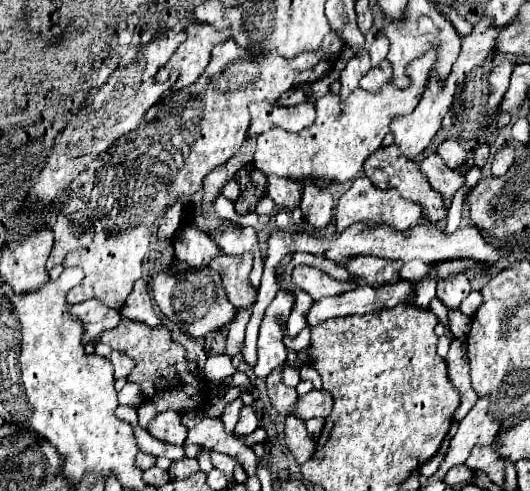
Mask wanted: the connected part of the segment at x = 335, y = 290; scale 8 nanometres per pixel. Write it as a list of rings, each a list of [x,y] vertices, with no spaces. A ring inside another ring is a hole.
[[[298,264],[298,266],[292,270],[292,282],[294,282],[300,290],[304,290],[306,294],[310,294],[312,300],[316,300],[316,302],[320,302],[320,298],[344,294],[344,292],[356,288],[356,284],[354,284],[352,280],[342,282],[342,280],[332,278],[330,274],[326,274],[326,272],[320,270],[320,268],[304,266],[304,264]]]

